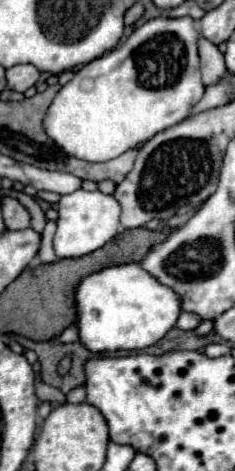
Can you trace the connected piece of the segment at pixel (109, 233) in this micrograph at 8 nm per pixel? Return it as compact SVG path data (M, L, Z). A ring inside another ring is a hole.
M77 189L61 197L57 211L59 211L57 233L53 237L53 249L57 257L81 257L93 253L119 233L121 205L117 203L117 199L113 199L113 195Z

